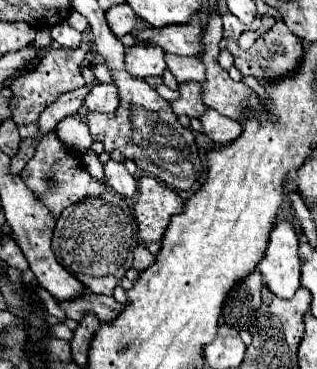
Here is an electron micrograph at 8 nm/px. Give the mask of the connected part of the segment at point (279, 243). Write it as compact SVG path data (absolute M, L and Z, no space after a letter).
M283 220L279 222L269 238L269 246L265 252L263 262L259 262L259 270L265 276L265 284L281 298L291 298L297 288L301 286L301 260L299 260L299 230L293 226L293 222Z

